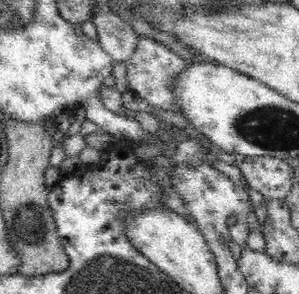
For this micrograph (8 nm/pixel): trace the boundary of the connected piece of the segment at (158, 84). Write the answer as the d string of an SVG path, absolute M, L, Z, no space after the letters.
M140 38L137 48L126 63L126 78L129 87L152 107L178 111L174 102L174 80L185 70L190 61L181 58L176 52L149 38Z

